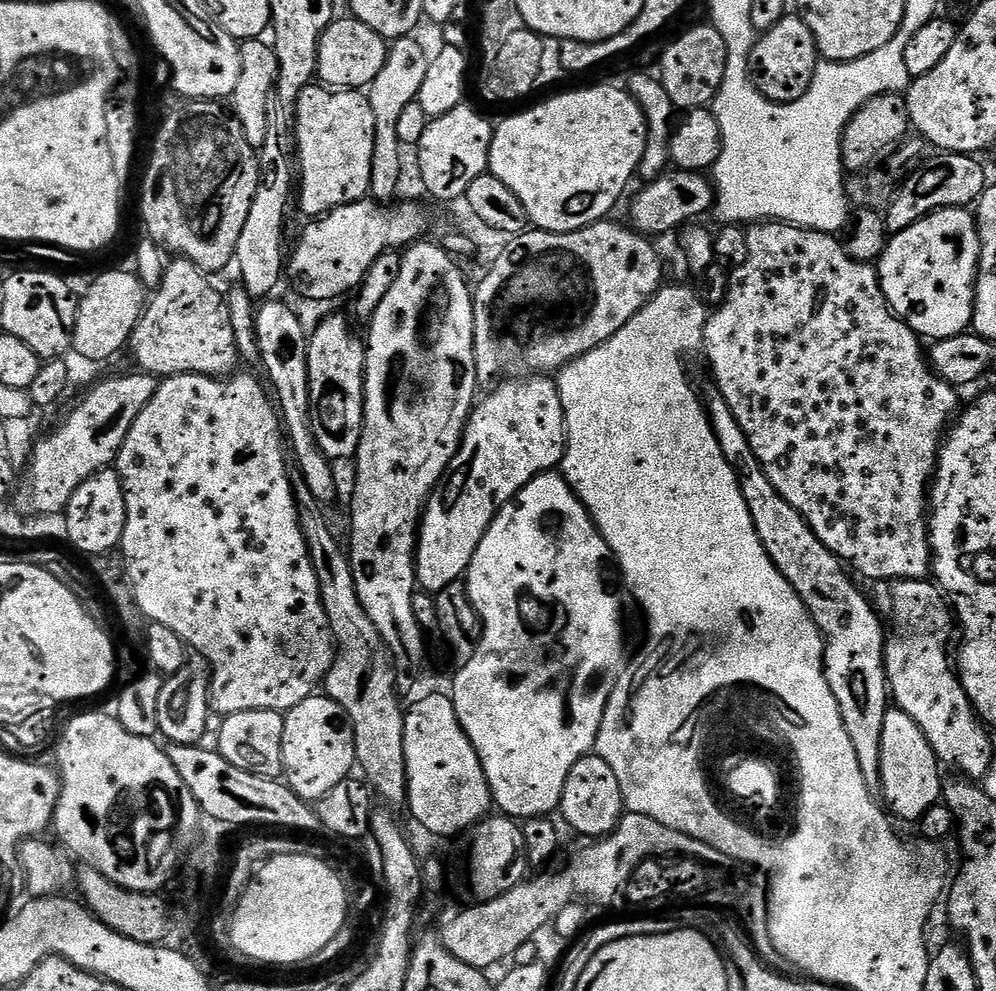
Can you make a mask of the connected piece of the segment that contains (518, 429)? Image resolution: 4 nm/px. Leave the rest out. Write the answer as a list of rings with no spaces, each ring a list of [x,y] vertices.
[[[544,374],[508,378],[497,383],[492,390],[484,401],[481,399],[473,407],[468,425],[464,427],[460,449],[448,463],[443,480],[424,504],[424,515],[420,517],[420,530],[416,537],[416,582],[429,594],[441,592],[446,586],[457,583],[467,573],[486,530],[502,506],[509,504],[518,490],[522,490],[522,486],[530,483],[535,476],[553,471],[564,459],[564,411],[555,379]]]

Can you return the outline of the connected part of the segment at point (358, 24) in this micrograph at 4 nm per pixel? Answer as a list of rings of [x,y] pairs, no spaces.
[[[355,18],[347,19],[333,19],[322,34],[316,75],[321,85],[333,90],[364,90],[372,85],[374,78],[378,78],[378,70],[382,70],[388,57],[389,45],[384,37],[370,30],[370,26]]]

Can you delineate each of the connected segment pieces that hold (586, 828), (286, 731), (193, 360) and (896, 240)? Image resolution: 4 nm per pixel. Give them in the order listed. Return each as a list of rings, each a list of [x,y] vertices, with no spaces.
[[[589,754],[582,757],[570,770],[566,778],[566,786],[562,790],[559,815],[564,815],[564,820],[584,838],[595,836],[608,836],[615,832],[625,815],[624,795],[620,789],[618,778],[610,766],[600,756]]]
[[[314,694],[298,702],[298,706],[291,708],[284,716],[282,762],[284,763],[282,776],[288,787],[294,790],[294,794],[298,794],[303,800],[309,802],[320,801],[323,796],[330,794],[330,790],[334,790],[334,786],[349,779],[357,767],[357,762],[356,739],[346,710],[342,710],[342,706],[338,706],[338,702],[331,700],[327,694]]]
[[[172,258],[167,261],[164,269],[164,277],[154,291],[151,293],[150,299],[147,301],[146,307],[140,314],[140,321],[134,326],[130,337],[130,349],[132,348],[132,360],[136,363],[135,367],[141,372],[146,372],[150,376],[163,378],[163,376],[189,376],[195,378],[197,376],[215,376],[217,378],[228,378],[237,371],[236,364],[241,363],[238,346],[235,345],[234,329],[230,324],[230,312],[228,310],[228,302],[225,293],[219,292],[214,285],[211,284],[209,277],[201,272],[198,266],[194,266],[189,260]]]
[[[943,208],[923,216],[906,230],[893,235],[878,261],[880,288],[889,308],[899,320],[909,324],[917,336],[928,342],[954,338],[972,328],[976,273],[979,270],[980,232],[976,228],[976,217],[968,208]]]

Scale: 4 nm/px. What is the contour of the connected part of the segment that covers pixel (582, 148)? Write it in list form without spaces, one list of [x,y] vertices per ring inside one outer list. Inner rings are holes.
[[[600,84],[597,88],[580,88],[577,92],[564,92],[561,96],[556,96],[553,100],[538,105],[537,108],[528,108],[525,112],[518,113],[517,116],[506,117],[501,124],[497,123],[492,133],[488,172],[494,178],[498,178],[498,182],[502,182],[506,186],[510,186],[510,190],[514,190],[518,202],[522,202],[522,206],[526,208],[528,223],[533,229],[541,232],[573,232],[579,228],[596,224],[611,213],[608,211],[619,202],[620,195],[627,190],[628,183],[632,180],[632,175],[633,178],[637,175],[647,141],[648,127],[644,121],[642,110],[636,99],[632,97],[631,91],[624,89],[623,92],[622,89],[615,88],[612,84]]]

